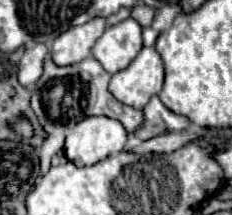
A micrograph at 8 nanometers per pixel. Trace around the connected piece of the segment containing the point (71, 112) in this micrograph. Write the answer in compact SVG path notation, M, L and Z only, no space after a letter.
M46 56L44 74L36 82L36 88L32 90L32 108L34 108L42 128L48 134L48 138L46 138L42 150L40 150L44 162L48 162L58 150L64 148L62 142L64 142L66 132L76 122L80 122L82 118L88 118L88 116L116 118L116 120L120 120L124 124L128 134L134 134L144 124L144 112L138 110L138 108L132 108L132 106L126 106L126 104L118 102L110 94L108 82L110 82L110 74L92 56L82 60L82 62L70 64L70 66L56 66L54 60L50 56Z

